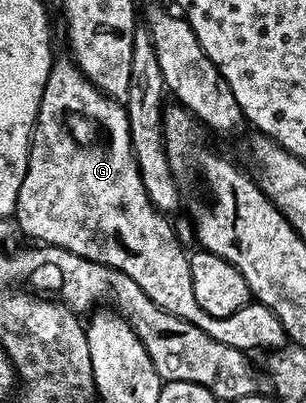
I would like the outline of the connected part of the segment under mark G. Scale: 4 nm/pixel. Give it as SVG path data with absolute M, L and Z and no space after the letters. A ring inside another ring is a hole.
M55 57L50 63L50 75L44 84L44 92L40 100L40 108L38 109L38 120L34 123L34 136L30 144L30 159L24 169L24 184L20 184L20 192L18 193L18 205L16 207L16 219L18 218L18 226L27 234L28 237L34 238L35 243L45 244L48 246L59 246L68 252L72 252L76 256L84 256L93 262L103 262L105 266L113 266L115 270L124 272L128 276L132 276L132 280L136 280L136 284L140 284L140 288L144 288L144 292L148 295L157 306L164 308L164 312L172 312L172 316L176 316L180 320L188 320L188 324L196 324L196 328L200 328L204 332L208 332L208 336L212 336L212 340L220 340L220 344L228 344L228 348L236 348L243 352L251 352L250 350L274 350L278 352L287 345L288 339L286 330L280 324L280 320L276 316L276 312L272 312L272 308L268 308L262 302L251 300L244 304L244 308L236 308L236 312L232 312L232 316L208 316L208 312L204 312L204 308L200 308L200 304L196 304L196 292L192 292L192 272L190 271L187 251L182 251L183 243L180 241L175 227L170 226L171 219L162 211L155 208L152 200L148 196L148 192L144 188L144 180L140 176L140 168L134 159L134 149L132 148L132 140L130 139L130 129L128 128L128 116L126 115L126 107L121 101L109 98L102 90L97 90L84 76L84 72L74 63L73 57L66 58Z

